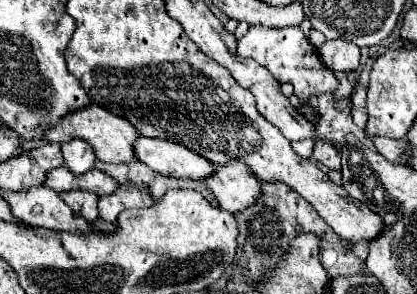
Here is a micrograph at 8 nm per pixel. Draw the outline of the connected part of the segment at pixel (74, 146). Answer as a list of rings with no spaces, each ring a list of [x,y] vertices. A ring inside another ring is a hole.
[[[70,139],[70,143],[64,143],[62,145],[62,155],[64,155],[66,167],[74,175],[82,175],[82,173],[90,171],[96,163],[94,149],[82,139]]]

